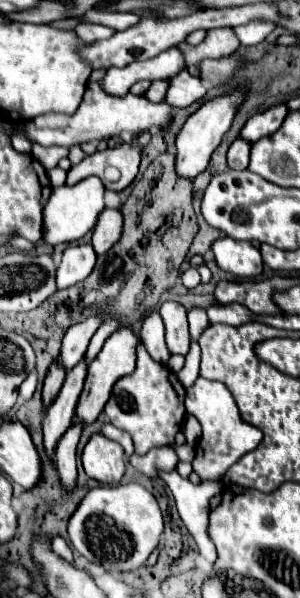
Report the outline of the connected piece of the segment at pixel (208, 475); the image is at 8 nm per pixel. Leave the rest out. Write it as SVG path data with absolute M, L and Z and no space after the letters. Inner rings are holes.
M198 377L186 391L186 411L192 413L202 425L202 439L196 445L196 457L192 461L194 473L198 473L202 481L220 481L240 457L254 451L262 441L262 431L242 419L232 393L220 381Z

